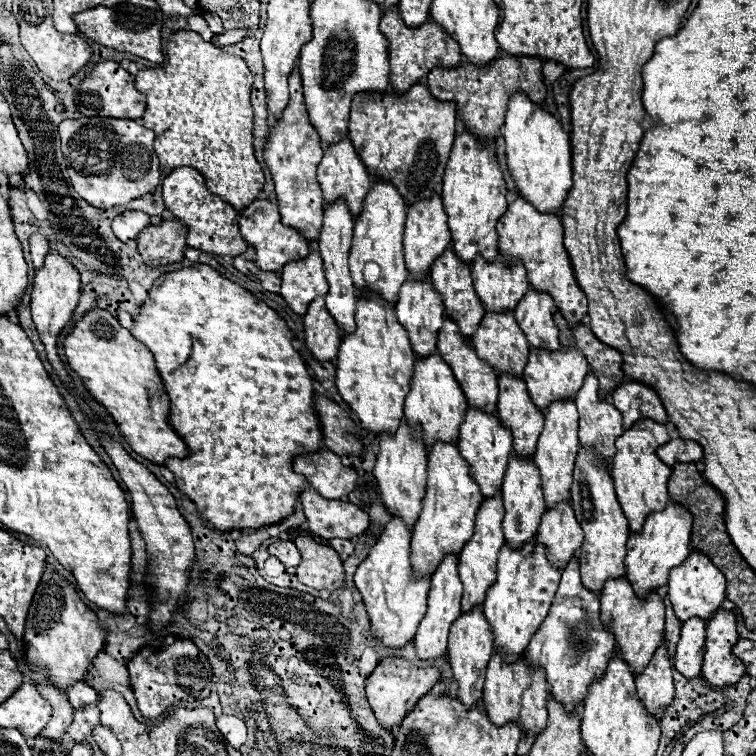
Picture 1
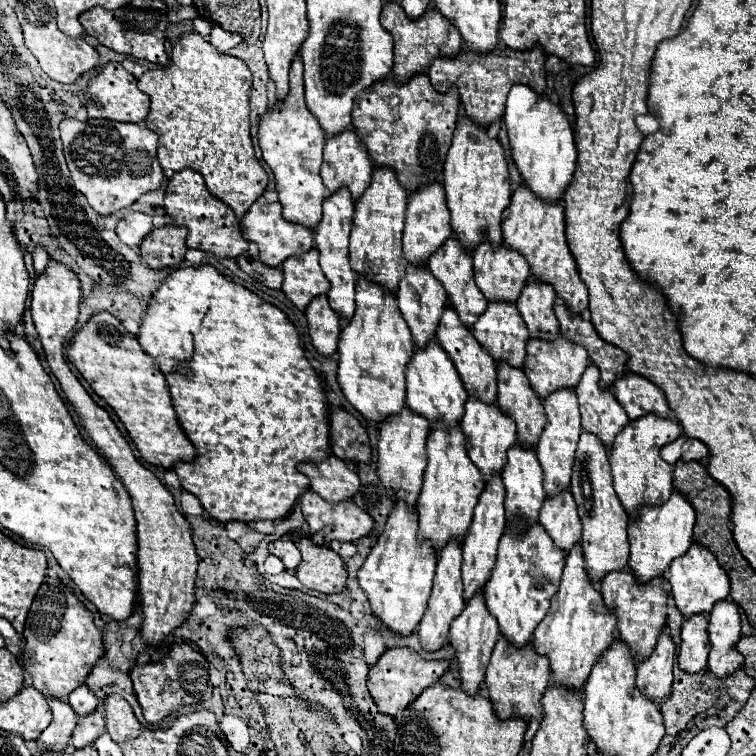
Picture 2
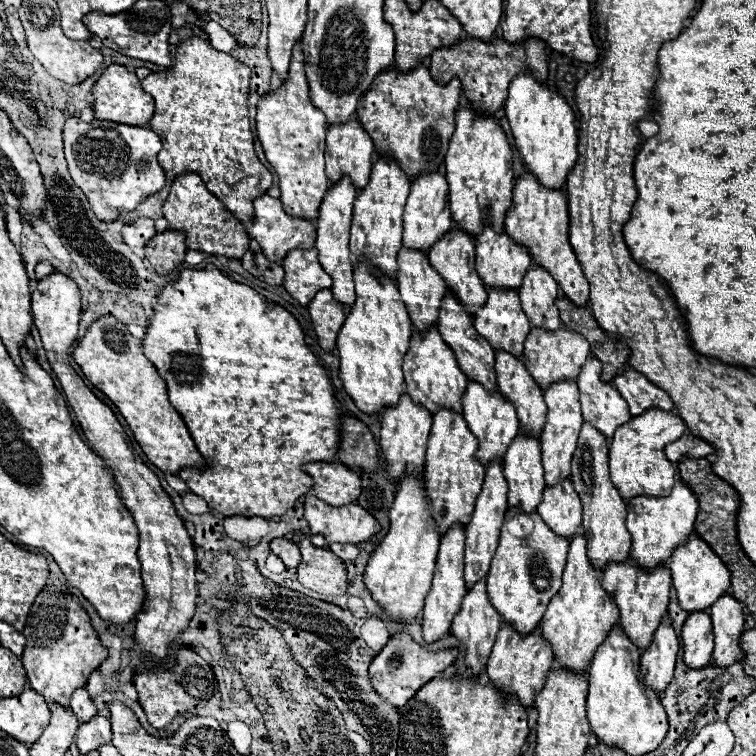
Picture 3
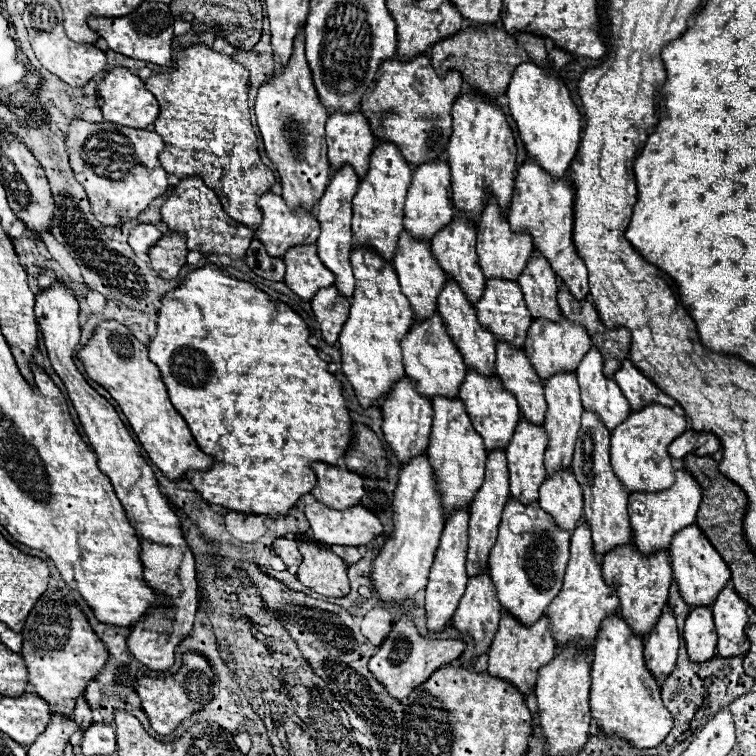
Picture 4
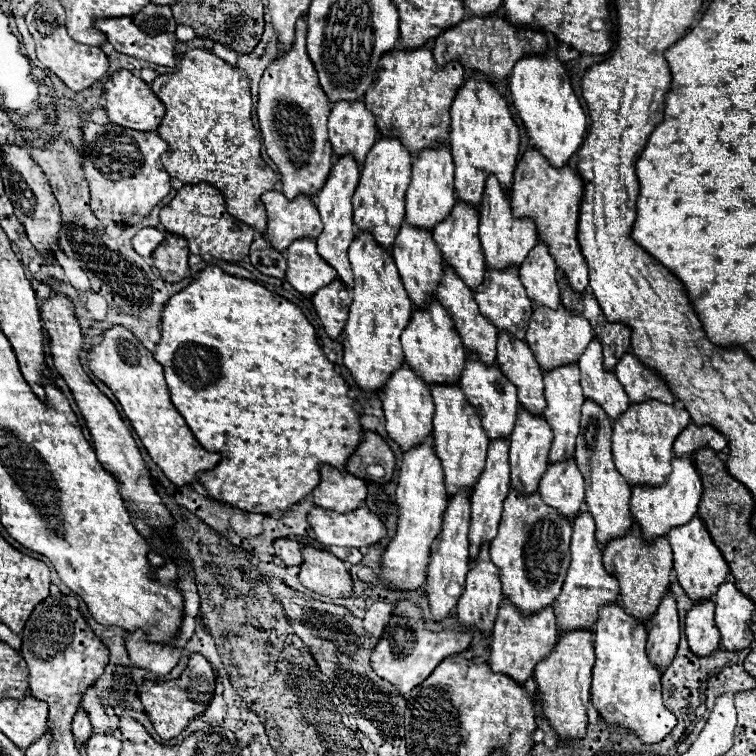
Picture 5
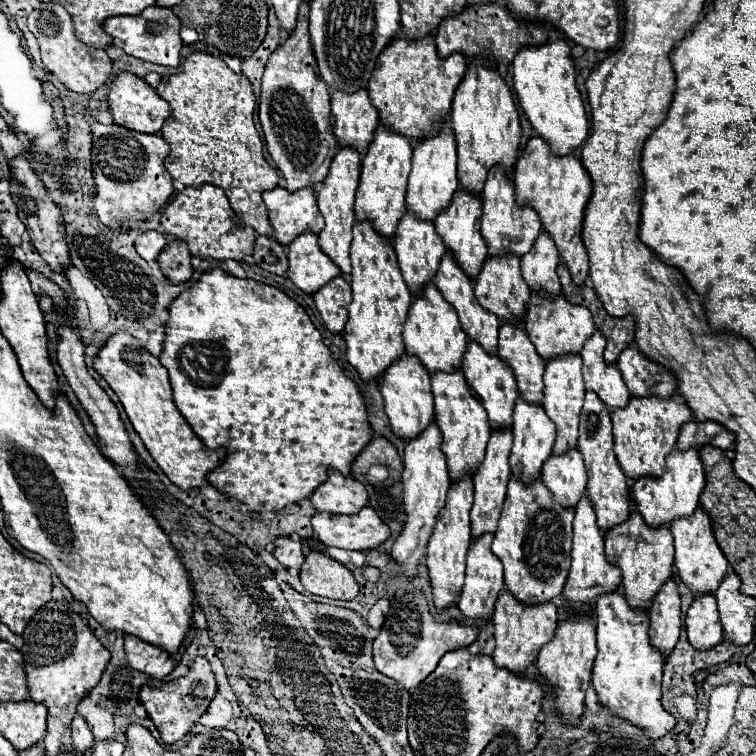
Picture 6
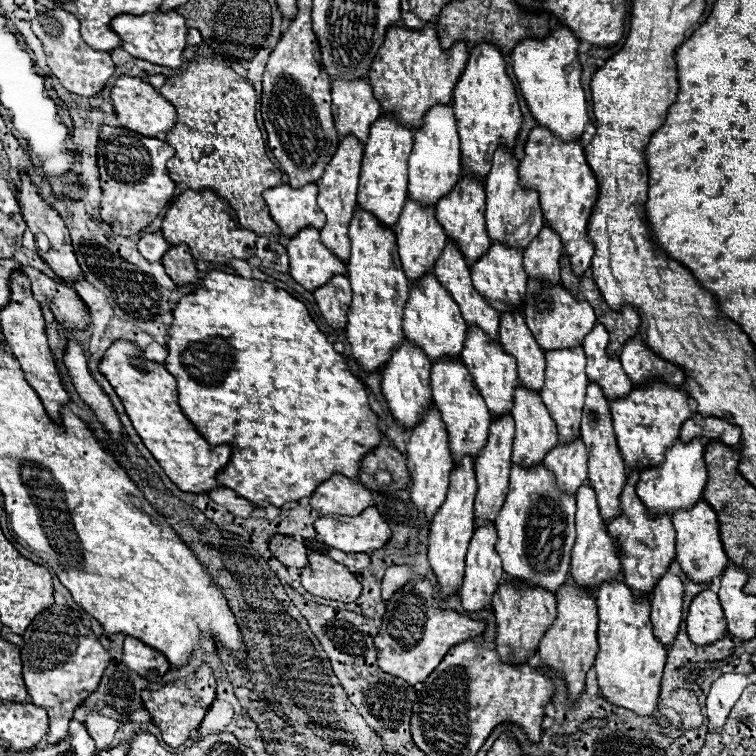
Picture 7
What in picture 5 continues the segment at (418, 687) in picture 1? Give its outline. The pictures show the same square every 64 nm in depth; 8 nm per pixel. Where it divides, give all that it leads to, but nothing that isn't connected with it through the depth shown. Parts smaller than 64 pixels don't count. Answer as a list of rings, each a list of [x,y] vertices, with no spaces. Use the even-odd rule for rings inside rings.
[[[402,600],[396,604],[396,610],[390,618],[388,628],[384,630],[382,638],[378,640],[378,646],[372,652],[370,666],[372,670],[396,686],[398,694],[408,694],[412,688],[416,688],[420,682],[424,682],[432,670],[446,658],[464,652],[470,646],[472,634],[466,632],[428,632],[424,630],[424,620],[422,620],[422,608],[418,608],[410,600]]]

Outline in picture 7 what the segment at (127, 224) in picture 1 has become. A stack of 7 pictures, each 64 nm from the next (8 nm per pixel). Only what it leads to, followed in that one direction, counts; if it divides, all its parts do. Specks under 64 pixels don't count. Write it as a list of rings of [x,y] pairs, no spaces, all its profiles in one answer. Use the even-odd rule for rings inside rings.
[[[160,232],[154,234],[144,234],[138,240],[138,252],[148,260],[148,262],[158,262],[162,260],[162,256],[166,254],[166,250],[170,248],[170,244],[164,240],[164,236]]]

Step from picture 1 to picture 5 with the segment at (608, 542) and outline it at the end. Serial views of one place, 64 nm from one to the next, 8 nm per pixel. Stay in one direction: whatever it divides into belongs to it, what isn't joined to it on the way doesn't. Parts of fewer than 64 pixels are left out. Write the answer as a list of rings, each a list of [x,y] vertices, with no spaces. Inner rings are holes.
[[[586,400],[582,406],[582,422],[580,422],[580,434],[576,440],[574,460],[586,484],[586,510],[592,514],[596,522],[596,540],[600,548],[604,548],[610,540],[626,536],[628,528],[632,526],[632,516],[628,510],[630,486],[614,468],[612,452],[610,452],[610,440],[612,440],[610,436],[612,436],[612,422],[604,414],[604,410],[600,410],[600,406]]]

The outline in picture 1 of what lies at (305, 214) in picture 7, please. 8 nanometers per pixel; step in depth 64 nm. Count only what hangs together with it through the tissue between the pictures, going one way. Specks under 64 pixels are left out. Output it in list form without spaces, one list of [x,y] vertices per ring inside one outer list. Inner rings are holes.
[[[254,200],[248,208],[242,210],[240,234],[256,250],[256,266],[264,272],[280,272],[286,262],[302,260],[310,254],[310,244],[306,238],[298,230],[282,226],[278,206],[266,200]]]

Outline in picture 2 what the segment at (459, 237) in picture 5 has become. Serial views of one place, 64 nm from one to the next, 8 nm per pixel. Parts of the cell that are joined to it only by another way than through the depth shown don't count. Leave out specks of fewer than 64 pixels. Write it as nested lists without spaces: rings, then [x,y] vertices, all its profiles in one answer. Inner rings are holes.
[[[456,236],[448,238],[448,242],[444,242],[444,246],[430,256],[428,260],[428,268],[434,274],[434,278],[444,286],[446,296],[448,296],[448,306],[452,310],[456,310],[460,322],[466,328],[472,328],[476,324],[476,320],[480,318],[480,314],[486,310],[488,300],[482,296],[482,292],[476,288],[474,282],[474,272],[472,272],[472,254],[466,254],[464,248],[460,246],[460,242],[456,240]]]

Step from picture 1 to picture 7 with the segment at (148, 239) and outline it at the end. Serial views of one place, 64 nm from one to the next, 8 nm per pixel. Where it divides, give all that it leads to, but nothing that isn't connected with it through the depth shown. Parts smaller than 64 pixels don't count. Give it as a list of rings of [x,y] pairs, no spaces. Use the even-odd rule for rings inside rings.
[[[184,244],[170,246],[168,254],[164,254],[162,258],[162,266],[166,268],[166,274],[172,278],[172,282],[178,286],[196,282],[196,264],[188,246]]]

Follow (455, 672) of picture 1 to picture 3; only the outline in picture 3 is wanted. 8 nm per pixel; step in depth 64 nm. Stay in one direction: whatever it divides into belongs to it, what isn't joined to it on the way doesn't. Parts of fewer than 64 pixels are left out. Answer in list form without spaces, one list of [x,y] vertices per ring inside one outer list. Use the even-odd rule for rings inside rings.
[[[478,582],[466,596],[464,596],[464,602],[462,602],[462,608],[460,612],[454,616],[452,620],[452,636],[458,638],[458,642],[462,644],[464,648],[464,662],[466,662],[466,668],[470,672],[470,678],[478,678],[482,674],[482,670],[486,668],[486,662],[488,662],[488,656],[490,656],[490,650],[494,646],[494,640],[496,640],[496,634],[500,630],[500,624],[502,624],[502,618],[500,614],[492,608],[490,600],[488,600],[488,594],[486,594],[486,582]]]

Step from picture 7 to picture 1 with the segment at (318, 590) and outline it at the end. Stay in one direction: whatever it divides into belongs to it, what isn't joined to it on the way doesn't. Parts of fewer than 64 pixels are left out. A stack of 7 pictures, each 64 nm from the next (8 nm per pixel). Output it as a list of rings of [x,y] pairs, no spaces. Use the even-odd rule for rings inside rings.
[[[298,536],[294,538],[302,554],[302,562],[296,568],[296,576],[302,584],[332,592],[342,586],[344,582],[344,568],[338,554],[326,546],[312,540],[312,536]]]

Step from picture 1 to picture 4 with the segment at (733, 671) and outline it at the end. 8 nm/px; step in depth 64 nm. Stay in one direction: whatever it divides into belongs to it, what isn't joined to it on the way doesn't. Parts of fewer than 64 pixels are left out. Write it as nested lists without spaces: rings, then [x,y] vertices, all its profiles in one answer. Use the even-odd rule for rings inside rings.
[[[724,588],[716,602],[712,604],[716,634],[718,634],[718,646],[716,656],[720,658],[734,658],[744,656],[748,652],[746,642],[746,626],[748,626],[748,604],[738,598],[738,594],[732,588]]]

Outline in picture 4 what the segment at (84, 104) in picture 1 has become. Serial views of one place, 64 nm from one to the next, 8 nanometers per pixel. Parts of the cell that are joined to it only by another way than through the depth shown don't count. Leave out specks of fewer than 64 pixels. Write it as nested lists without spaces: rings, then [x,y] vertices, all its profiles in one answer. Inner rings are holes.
[[[122,66],[112,68],[104,74],[104,78],[98,84],[98,98],[100,98],[100,110],[104,120],[130,128],[150,128],[160,112],[156,98],[144,88],[144,82]]]

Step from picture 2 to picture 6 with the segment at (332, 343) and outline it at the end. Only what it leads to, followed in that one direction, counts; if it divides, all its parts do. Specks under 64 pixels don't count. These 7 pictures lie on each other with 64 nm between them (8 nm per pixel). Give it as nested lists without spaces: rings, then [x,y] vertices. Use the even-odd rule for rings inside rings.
[[[338,276],[314,294],[314,302],[316,302],[316,308],[318,308],[326,328],[334,334],[342,332],[346,318],[348,318],[346,308],[352,302],[350,284]]]

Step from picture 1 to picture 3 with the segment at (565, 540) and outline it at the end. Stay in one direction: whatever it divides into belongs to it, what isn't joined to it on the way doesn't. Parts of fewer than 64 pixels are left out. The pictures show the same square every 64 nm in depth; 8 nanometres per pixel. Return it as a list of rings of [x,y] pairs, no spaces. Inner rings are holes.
[[[564,480],[558,486],[544,488],[538,514],[556,536],[572,540],[580,532],[582,522],[580,498],[574,492],[572,482]]]

